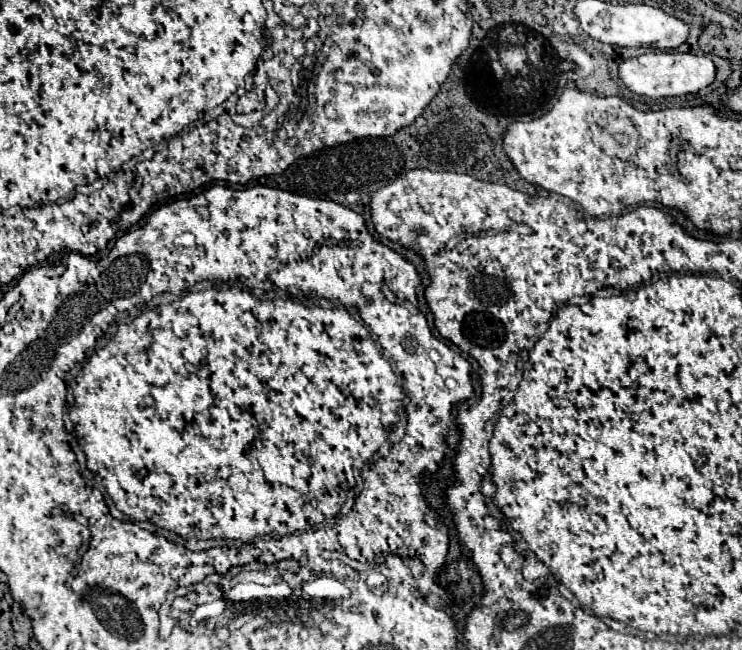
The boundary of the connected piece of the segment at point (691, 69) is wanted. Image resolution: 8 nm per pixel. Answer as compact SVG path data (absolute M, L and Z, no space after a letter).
M649 52L637 58L631 58L619 66L619 76L625 86L641 96L651 98L667 98L667 96L681 96L693 94L701 88L707 88L715 80L715 64L709 56L697 56L691 52Z

